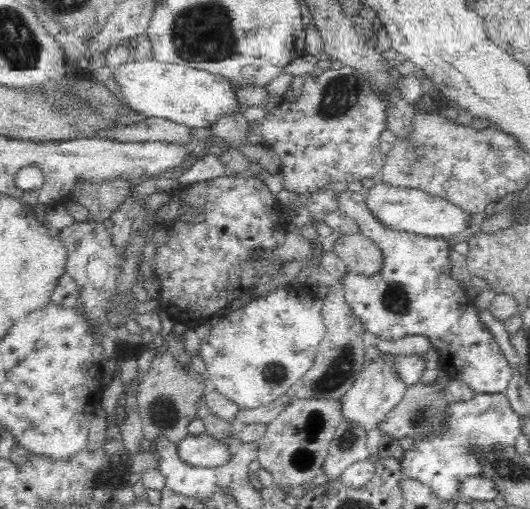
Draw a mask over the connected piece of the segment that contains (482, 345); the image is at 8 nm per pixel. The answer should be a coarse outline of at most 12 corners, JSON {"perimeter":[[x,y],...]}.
{"perimeter":[[340,210],[384,255],[345,299],[384,340],[424,335],[447,376],[503,393],[513,368],[455,284],[448,241]]}

